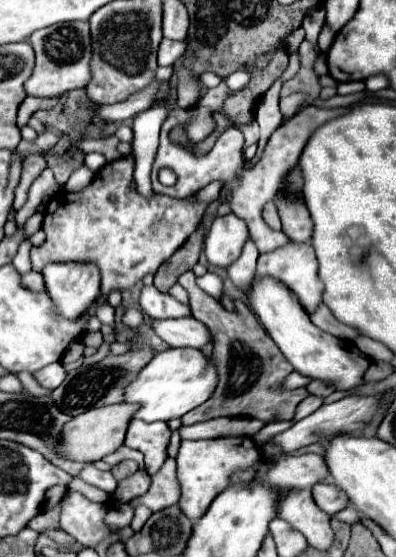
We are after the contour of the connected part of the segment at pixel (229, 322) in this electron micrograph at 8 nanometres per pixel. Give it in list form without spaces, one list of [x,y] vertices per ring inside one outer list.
[[[193,271],[183,273],[179,277],[179,283],[189,293],[189,305],[193,309],[193,317],[203,321],[213,333],[211,363],[215,365],[219,377],[213,395],[203,405],[195,407],[193,411],[181,417],[183,425],[195,425],[215,417],[237,417],[237,415],[255,417],[261,419],[263,423],[291,421],[297,403],[307,397],[307,391],[305,387],[293,391],[283,391],[279,387],[281,381],[293,371],[293,367],[287,363],[279,347],[275,347],[273,339],[261,327],[255,313],[243,301],[237,301],[235,311],[227,311],[217,299],[213,299],[203,289],[199,289]]]

